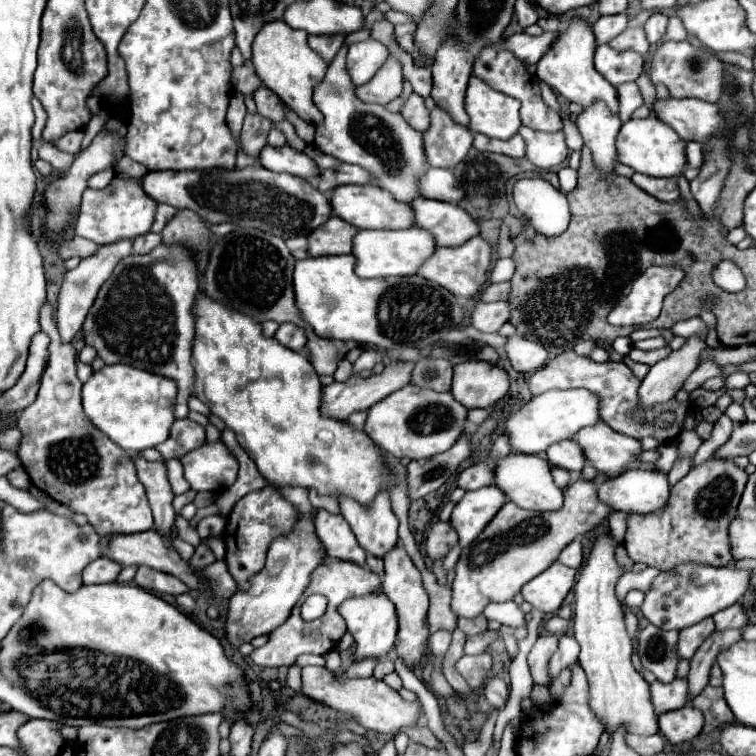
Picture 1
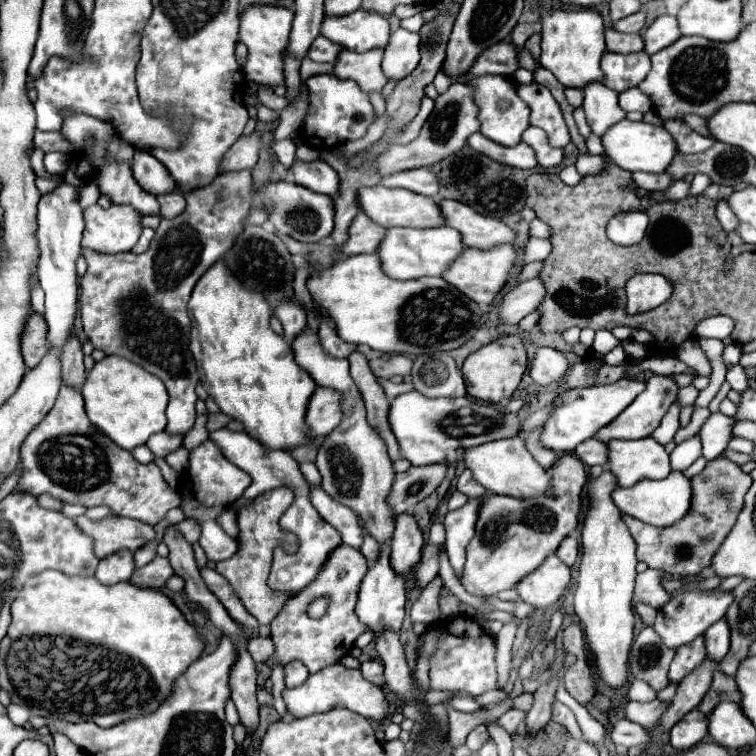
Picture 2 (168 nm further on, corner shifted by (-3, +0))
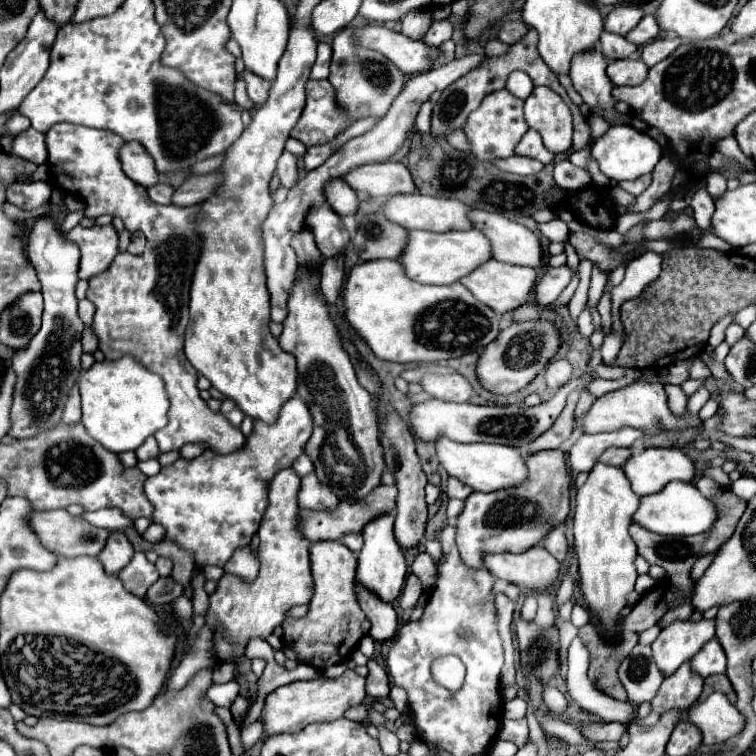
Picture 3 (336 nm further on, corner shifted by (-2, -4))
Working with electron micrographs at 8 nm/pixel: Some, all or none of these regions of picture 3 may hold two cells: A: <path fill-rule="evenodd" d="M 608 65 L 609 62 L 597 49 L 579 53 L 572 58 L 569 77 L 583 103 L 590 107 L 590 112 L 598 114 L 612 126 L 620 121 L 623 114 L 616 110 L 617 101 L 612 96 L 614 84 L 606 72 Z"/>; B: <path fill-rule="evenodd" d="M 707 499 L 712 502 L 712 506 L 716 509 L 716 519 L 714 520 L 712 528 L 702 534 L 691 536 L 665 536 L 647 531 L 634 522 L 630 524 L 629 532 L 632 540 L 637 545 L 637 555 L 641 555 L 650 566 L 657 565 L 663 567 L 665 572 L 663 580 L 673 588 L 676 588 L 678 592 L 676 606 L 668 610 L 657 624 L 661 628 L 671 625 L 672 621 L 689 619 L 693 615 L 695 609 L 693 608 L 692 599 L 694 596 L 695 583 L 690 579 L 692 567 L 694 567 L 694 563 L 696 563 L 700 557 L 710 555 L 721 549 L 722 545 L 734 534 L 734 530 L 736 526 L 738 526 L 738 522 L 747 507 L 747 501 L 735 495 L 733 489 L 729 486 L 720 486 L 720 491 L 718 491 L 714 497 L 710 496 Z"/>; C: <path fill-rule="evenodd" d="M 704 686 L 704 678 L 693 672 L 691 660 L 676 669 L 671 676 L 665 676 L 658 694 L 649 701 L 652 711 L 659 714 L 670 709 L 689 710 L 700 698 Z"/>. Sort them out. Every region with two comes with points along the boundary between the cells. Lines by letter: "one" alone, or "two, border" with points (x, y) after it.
A: one
B: one
C: one

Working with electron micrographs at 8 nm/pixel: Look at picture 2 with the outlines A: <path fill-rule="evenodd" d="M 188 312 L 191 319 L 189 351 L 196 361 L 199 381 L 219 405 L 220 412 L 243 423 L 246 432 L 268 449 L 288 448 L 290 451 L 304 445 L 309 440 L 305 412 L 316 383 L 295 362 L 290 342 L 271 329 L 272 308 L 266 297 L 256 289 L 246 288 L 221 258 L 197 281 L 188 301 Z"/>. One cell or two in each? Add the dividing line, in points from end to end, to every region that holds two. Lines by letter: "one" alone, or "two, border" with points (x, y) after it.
A: one

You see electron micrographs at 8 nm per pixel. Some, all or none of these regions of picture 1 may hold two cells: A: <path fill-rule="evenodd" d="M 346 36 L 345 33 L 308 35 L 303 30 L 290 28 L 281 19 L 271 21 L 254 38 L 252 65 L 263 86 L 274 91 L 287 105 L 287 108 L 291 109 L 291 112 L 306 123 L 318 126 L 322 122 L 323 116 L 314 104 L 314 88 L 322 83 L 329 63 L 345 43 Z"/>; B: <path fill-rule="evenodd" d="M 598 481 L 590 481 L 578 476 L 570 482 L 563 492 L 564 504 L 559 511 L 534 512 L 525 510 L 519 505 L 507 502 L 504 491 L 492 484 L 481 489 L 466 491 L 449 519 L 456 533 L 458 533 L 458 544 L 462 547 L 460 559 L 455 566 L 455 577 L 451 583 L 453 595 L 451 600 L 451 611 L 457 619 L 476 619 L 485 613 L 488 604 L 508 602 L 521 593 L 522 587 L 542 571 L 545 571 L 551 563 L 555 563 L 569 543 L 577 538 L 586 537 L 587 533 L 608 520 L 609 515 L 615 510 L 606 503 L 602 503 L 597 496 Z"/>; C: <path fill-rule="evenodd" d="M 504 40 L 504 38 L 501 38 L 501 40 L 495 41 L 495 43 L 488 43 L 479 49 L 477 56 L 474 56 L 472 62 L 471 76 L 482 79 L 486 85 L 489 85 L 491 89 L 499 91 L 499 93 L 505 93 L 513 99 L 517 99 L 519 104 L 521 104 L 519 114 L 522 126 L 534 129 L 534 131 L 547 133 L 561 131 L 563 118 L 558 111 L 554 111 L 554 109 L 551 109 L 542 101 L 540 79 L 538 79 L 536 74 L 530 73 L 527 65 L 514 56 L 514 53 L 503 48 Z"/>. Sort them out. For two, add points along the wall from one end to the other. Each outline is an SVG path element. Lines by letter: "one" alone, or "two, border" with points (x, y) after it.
A: two, border (308, 35), (306, 37), (307, 44), (328, 64)
B: two, border (507, 502), (493, 516), (485, 529), (462, 548)
C: one

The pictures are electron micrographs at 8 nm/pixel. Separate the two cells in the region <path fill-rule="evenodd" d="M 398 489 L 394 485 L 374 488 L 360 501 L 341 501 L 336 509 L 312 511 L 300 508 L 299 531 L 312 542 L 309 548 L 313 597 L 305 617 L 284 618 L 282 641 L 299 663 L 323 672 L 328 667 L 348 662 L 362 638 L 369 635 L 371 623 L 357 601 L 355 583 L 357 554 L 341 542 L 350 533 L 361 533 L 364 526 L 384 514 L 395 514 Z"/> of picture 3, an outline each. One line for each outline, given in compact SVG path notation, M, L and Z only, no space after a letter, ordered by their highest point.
M380 484L379 487L374 488L360 501L341 501L333 510L312 511L300 508L299 531L312 543L323 540L341 540L342 537L350 533L361 533L365 525L370 521L375 521L381 515L395 514L397 497L398 489L396 484Z
M341 540L313 542L309 552L313 579L313 597L308 602L309 611L305 617L284 618L281 623L281 638L299 663L323 672L328 667L349 661L358 643L369 635L371 623L357 601L357 554L348 549Z

